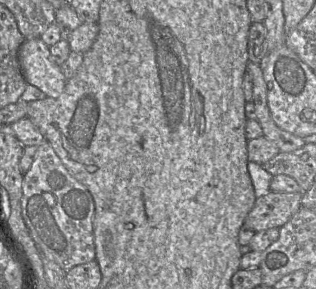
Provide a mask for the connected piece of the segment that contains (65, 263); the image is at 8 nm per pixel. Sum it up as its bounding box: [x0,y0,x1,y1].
[22,139,95,272]

